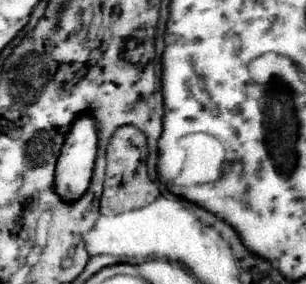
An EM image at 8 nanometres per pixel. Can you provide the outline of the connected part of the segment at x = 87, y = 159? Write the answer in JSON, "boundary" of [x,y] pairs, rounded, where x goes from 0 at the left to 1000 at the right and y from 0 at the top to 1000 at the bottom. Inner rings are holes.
{"boundary":[[[258,408],[199,521],[180,613],[180,676],[212,711],[245,711],[284,676],[317,549],[317,444],[304,408]]]}

